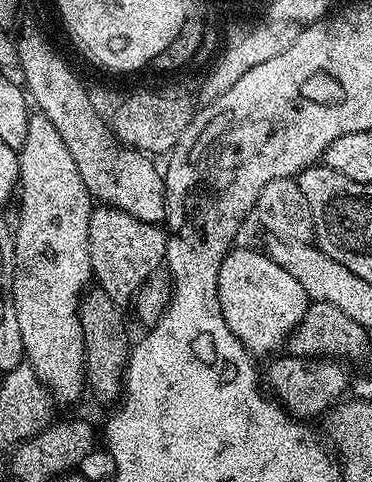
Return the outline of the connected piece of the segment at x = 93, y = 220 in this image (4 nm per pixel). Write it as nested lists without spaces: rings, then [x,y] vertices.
[[[93,208],[88,228],[88,250],[95,284],[114,303],[124,307],[135,298],[137,291],[146,283],[151,273],[165,264],[164,252],[168,246],[168,234],[160,225],[134,219],[121,209]]]

